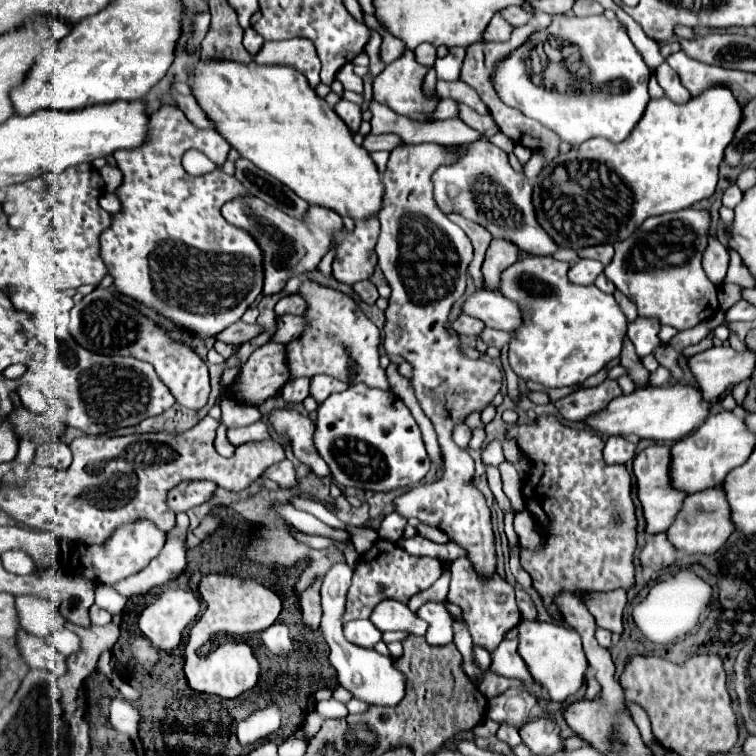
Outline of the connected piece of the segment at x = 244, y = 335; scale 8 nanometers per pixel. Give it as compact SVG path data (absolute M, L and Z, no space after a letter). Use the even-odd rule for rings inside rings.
M236 322L232 326L228 326L226 330L222 330L216 338L224 340L226 344L246 344L248 340L256 338L258 334L262 334L264 328L260 324L244 324L244 322Z

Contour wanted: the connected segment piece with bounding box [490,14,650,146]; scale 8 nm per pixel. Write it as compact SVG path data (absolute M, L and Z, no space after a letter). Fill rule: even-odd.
M552 14L552 22L548 28L536 30L520 48L512 50L512 54L504 56L494 64L492 72L492 84L498 94L498 98L510 106L520 110L524 116L538 120L546 128L550 128L562 142L568 142L570 146L580 146L582 142L602 136L610 142L622 142L630 136L638 120L642 118L646 104L650 100L648 96L648 78L650 70L632 44L626 26L618 20L608 20L602 16L562 16ZM546 36L564 36L568 42L576 42L580 46L580 54L584 56L584 64L592 70L592 92L590 94L562 94L556 90L546 90L536 86L528 78L528 70L524 70L524 58L528 56L528 50L536 46L536 42L542 42Z

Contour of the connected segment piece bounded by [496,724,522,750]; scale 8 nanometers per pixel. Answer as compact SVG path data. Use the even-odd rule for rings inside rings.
M500 724L500 730L498 730L498 734L496 734L502 742L506 742L508 746L510 746L510 750L514 750L520 742L522 742L522 738L520 738L520 734L518 734L518 728L514 728L514 726L504 726L504 724Z

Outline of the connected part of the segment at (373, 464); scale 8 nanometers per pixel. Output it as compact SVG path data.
M356 384L344 392L330 394L318 406L318 416L314 424L316 424L314 448L328 464L332 478L342 486L362 488L372 492L388 492L422 480L424 474L430 470L430 458L424 450L420 428L412 418L412 414L408 412L408 408L404 406L404 402L396 398L392 392L368 388L366 384Z

